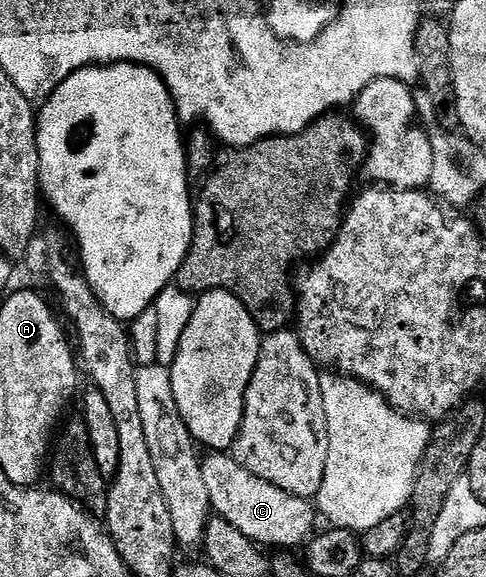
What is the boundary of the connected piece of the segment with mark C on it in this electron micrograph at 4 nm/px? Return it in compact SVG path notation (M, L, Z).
M207 453L201 463L213 513L238 528L240 532L244 532L258 546L301 547L315 533L316 510L307 499L284 492L276 488L276 484L268 484L268 480L260 476L252 476L252 472L244 469L237 458L229 453Z

